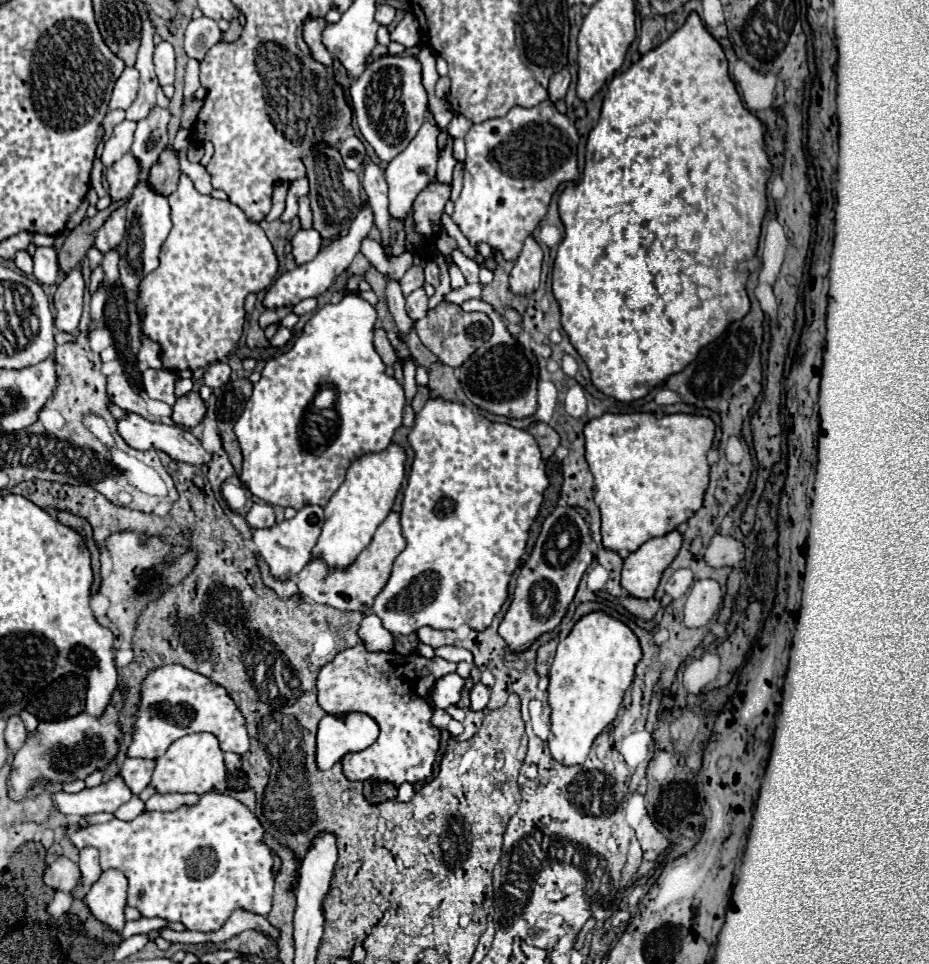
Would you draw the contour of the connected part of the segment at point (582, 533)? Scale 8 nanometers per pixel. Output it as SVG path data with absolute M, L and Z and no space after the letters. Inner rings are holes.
M556 506L554 512L544 520L540 536L532 548L530 558L520 568L516 578L516 588L512 594L510 608L506 610L498 634L504 638L506 648L514 654L528 650L542 634L558 628L568 606L574 600L576 588L582 574L592 564L590 550L590 530L588 524L574 508Z

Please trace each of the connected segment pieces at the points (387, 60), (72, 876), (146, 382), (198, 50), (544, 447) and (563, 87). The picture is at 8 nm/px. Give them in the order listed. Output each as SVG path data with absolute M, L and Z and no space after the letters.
M380 56L352 80L350 98L362 138L374 148L380 160L390 162L412 142L424 122L428 96L422 86L422 64L410 56Z
M58 856L44 872L44 882L54 890L72 892L80 880L80 868L66 856Z
M146 370L144 378L142 378L142 386L150 398L162 400L172 406L176 402L176 398L174 398L174 382L176 380L178 378L172 378L172 374L168 374L168 372Z
M202 16L188 24L184 48L190 58L202 60L204 54L210 50L210 46L214 46L220 40L222 40L222 32L220 32L216 20Z
M532 422L528 426L528 432L536 438L536 442L540 446L540 452L542 452L542 458L548 460L554 454L554 450L558 448L558 444L560 444L558 432L554 428L550 428L548 424L544 424L544 422Z
M562 68L560 72L556 72L552 78L550 78L550 86L548 86L548 92L550 92L550 100L556 102L556 100L562 100L566 90L568 90L568 84L570 84L570 72L566 68Z

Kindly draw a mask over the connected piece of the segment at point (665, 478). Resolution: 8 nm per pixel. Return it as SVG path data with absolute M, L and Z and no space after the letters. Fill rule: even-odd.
M604 414L600 418L594 418L586 424L584 428L584 436L586 436L586 460L590 466L590 472L594 477L594 502L598 504L600 512L602 512L602 546L606 550L618 552L622 558L626 558L628 554L632 554L634 550L638 550L646 540L654 538L654 536L664 536L672 530L676 530L682 522L686 522L688 518L694 516L694 512L702 506L702 496L704 490L708 488L708 460L706 454L712 448L712 440L714 440L714 422L708 416L692 416L692 414L672 414L672 416L654 416L654 414Z

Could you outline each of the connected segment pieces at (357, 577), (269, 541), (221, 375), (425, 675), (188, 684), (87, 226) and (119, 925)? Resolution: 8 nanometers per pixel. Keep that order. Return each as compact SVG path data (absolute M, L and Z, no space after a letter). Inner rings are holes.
M388 514L388 518L378 526L372 542L368 548L360 552L360 558L348 568L330 572L324 568L324 562L310 562L300 574L298 574L298 590L306 600L314 600L318 604L328 604L338 610L358 610L358 612L372 612L374 598L380 594L380 590L386 586L392 564L396 556L406 548L406 540L400 530L400 514Z
M304 506L302 510L296 512L292 520L284 520L280 524L274 524L272 528L252 532L252 540L258 548L258 554L266 560L270 574L276 580L288 582L310 562L310 552L312 552L312 546L316 544L316 538L320 536L322 524L324 524L324 510L320 506Z
M214 362L206 368L202 380L210 388L220 388L230 380L230 366L226 362Z
M364 644L348 648L340 652L330 664L326 664L318 674L318 704L328 714L350 714L350 712L366 712L376 718L380 726L378 740L360 754L348 754L342 758L344 774L352 780L382 780L400 786L402 782L422 782L432 774L432 764L438 752L440 730L430 724L432 704L430 690L438 678L456 670L456 664L446 662L442 658L426 660L422 656L410 656L410 664L398 664L394 652L368 652Z
M176 664L150 670L140 684L140 706L136 712L132 744L126 748L126 756L150 760L160 758L174 740L194 732L214 734L224 752L248 752L244 716L236 710L236 704L228 698L228 692L222 686L212 686L212 682L208 682L202 674Z
M126 200L120 202L112 202L106 210L100 210L94 218L86 218L78 228L74 228L64 246L58 250L58 262L60 262L60 270L64 270L64 274L68 274L72 268L76 268L80 264L80 260L88 254L88 248L92 248L96 232L100 230L100 226L108 220L108 216L122 206ZM88 234L90 234L90 244L88 244Z
M106 870L102 872L96 886L92 886L92 890L86 894L84 902L100 922L112 926L112 930L122 930L126 922L126 888L128 880L124 874L118 870Z

